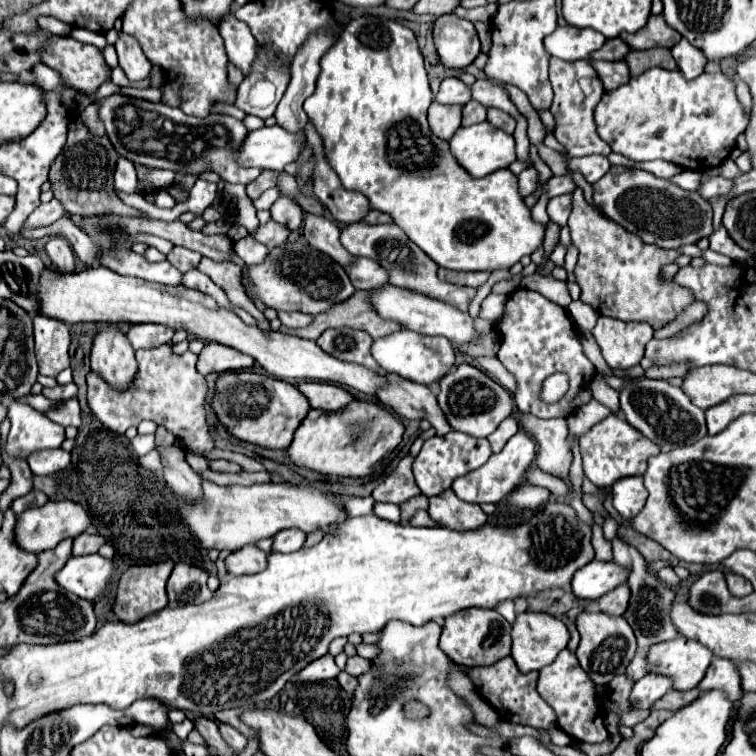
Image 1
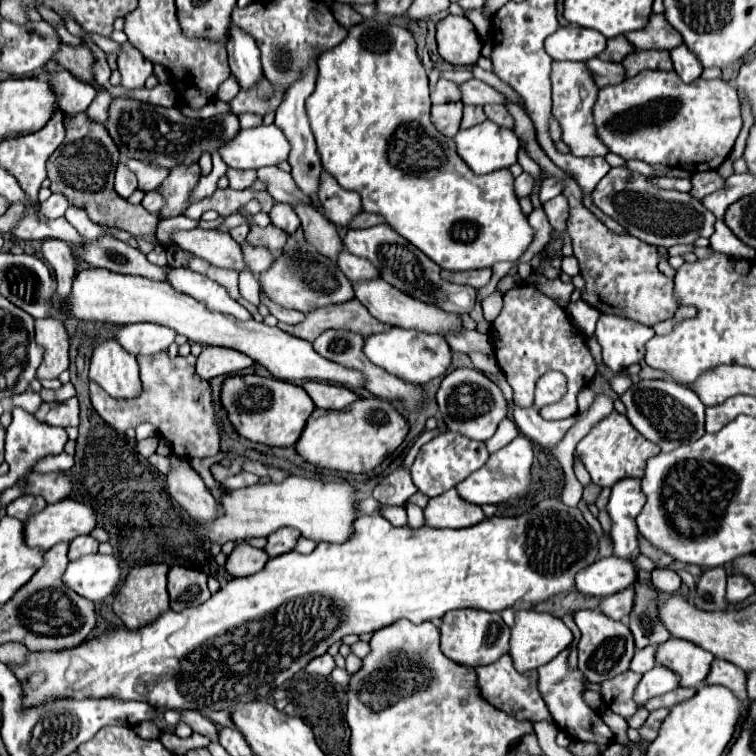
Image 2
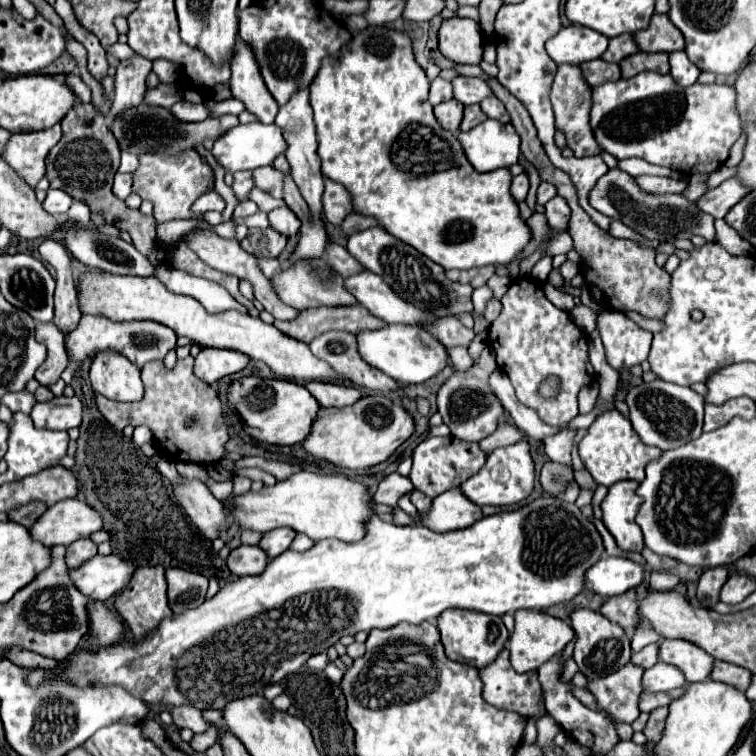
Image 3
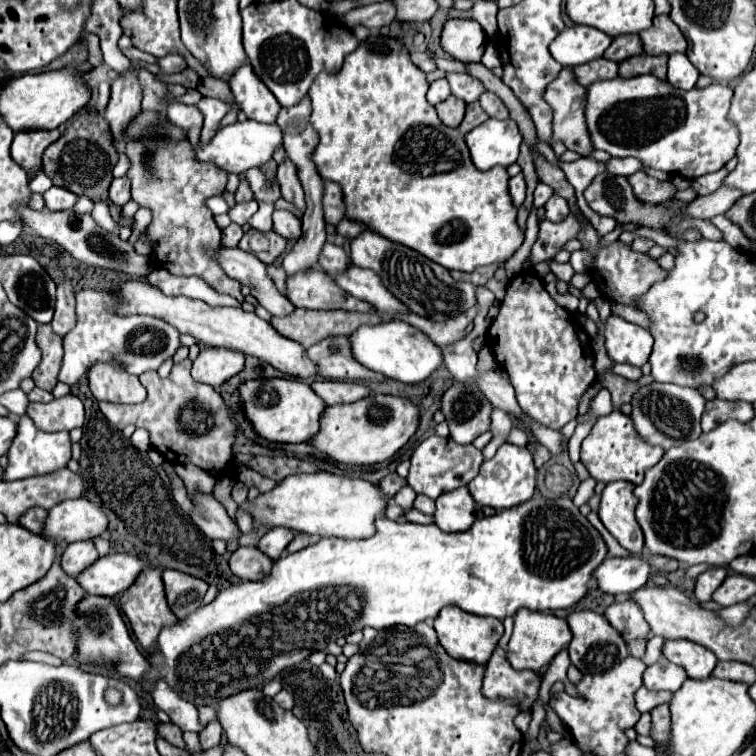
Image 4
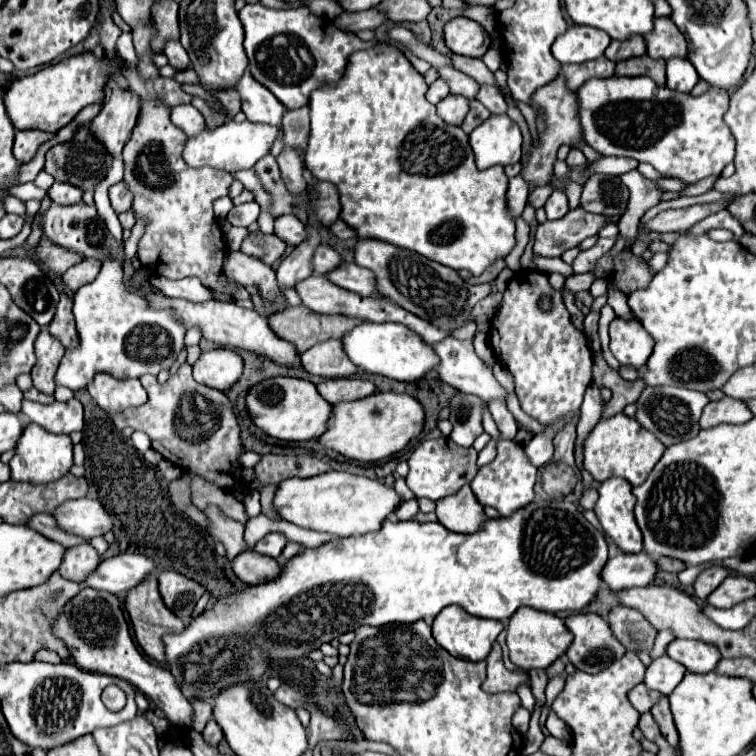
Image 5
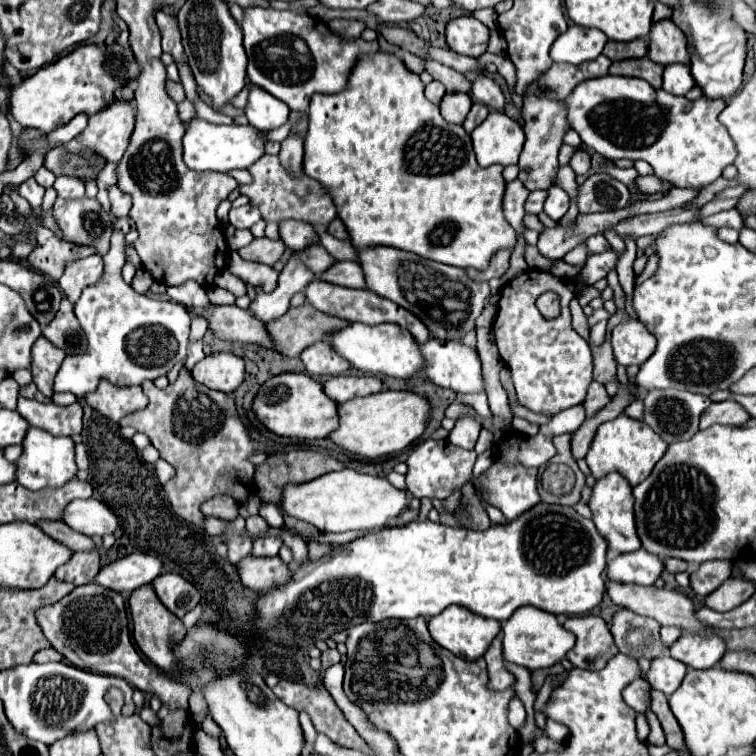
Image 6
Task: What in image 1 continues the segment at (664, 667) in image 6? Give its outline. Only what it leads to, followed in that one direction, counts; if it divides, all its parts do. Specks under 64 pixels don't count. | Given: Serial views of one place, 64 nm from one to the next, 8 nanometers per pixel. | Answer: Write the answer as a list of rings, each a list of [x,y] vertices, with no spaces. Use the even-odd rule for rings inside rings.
[[[646,674],[644,678],[640,678],[632,692],[630,692],[630,706],[632,708],[644,708],[650,710],[652,704],[662,698],[668,690],[672,688],[672,680],[668,680],[668,676],[658,676],[658,674]]]

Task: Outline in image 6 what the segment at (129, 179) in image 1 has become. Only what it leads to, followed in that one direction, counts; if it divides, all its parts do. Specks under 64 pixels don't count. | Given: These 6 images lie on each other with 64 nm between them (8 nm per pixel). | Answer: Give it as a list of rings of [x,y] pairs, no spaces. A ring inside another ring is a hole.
[[[110,186],[108,194],[110,194],[110,204],[112,204],[112,214],[116,218],[128,216],[128,212],[132,208],[132,198],[126,192],[120,192],[118,186]]]

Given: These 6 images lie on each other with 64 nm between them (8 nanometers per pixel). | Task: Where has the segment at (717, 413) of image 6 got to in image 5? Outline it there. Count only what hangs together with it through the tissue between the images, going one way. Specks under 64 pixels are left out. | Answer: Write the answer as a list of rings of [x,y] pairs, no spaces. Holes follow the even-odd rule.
[[[722,398],[722,400],[708,402],[706,404],[706,408],[702,412],[702,418],[700,418],[700,426],[702,428],[712,428],[712,426],[718,426],[722,422],[728,422],[728,424],[744,424],[752,416],[754,414],[746,406],[746,402],[734,400],[734,398]]]

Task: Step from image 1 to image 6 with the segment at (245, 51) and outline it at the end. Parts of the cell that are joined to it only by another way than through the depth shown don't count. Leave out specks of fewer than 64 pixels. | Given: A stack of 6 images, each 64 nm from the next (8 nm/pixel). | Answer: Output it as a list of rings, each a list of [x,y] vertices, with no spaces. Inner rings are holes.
[[[248,82],[248,104],[244,106],[244,114],[254,128],[274,130],[288,122],[290,110],[284,102],[264,92],[264,88],[256,88],[256,84]]]

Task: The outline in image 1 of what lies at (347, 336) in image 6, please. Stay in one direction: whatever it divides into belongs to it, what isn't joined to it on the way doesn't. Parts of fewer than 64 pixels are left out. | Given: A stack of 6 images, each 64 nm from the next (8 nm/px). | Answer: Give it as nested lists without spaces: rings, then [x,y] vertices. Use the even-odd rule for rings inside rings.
[[[398,330],[390,336],[378,338],[372,344],[372,356],[374,360],[380,364],[380,368],[388,374],[398,374],[406,380],[418,382],[418,384],[432,384],[438,382],[440,378],[444,378],[450,368],[454,366],[454,348],[450,344],[450,340],[444,338],[434,338],[434,336],[424,336],[412,330]]]

